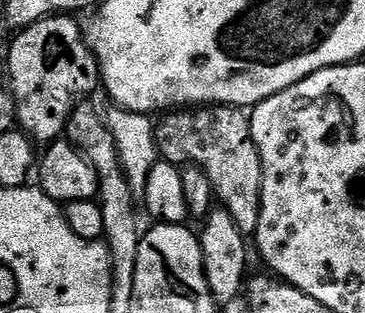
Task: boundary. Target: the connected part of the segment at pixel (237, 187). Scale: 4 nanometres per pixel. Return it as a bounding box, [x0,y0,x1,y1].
[155,105,262,235]

